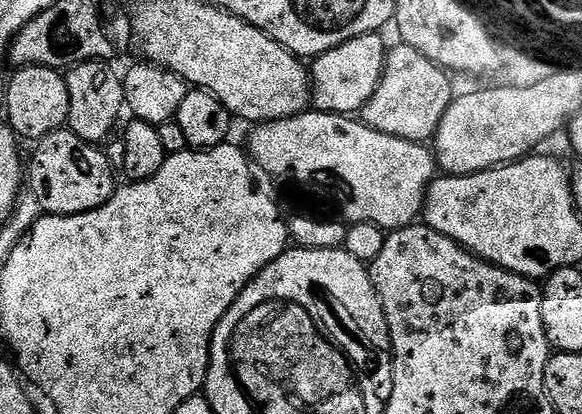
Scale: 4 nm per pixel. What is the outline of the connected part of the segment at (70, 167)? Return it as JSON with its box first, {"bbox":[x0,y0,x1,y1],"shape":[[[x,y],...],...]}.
{"bbox":[35,127,117,217],"shape":[[[64,127],[38,142],[35,177],[39,180],[41,205],[48,214],[68,217],[100,209],[117,192],[115,169],[98,144],[86,141]]]}

